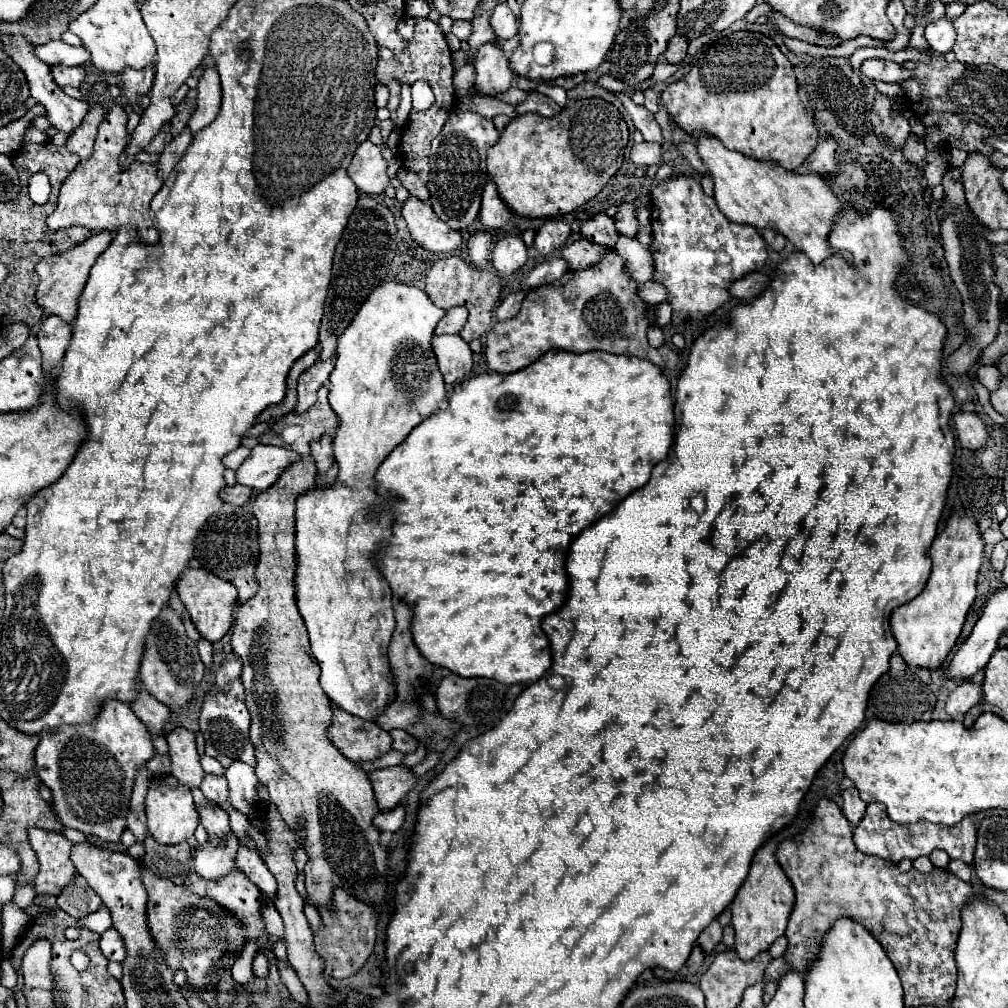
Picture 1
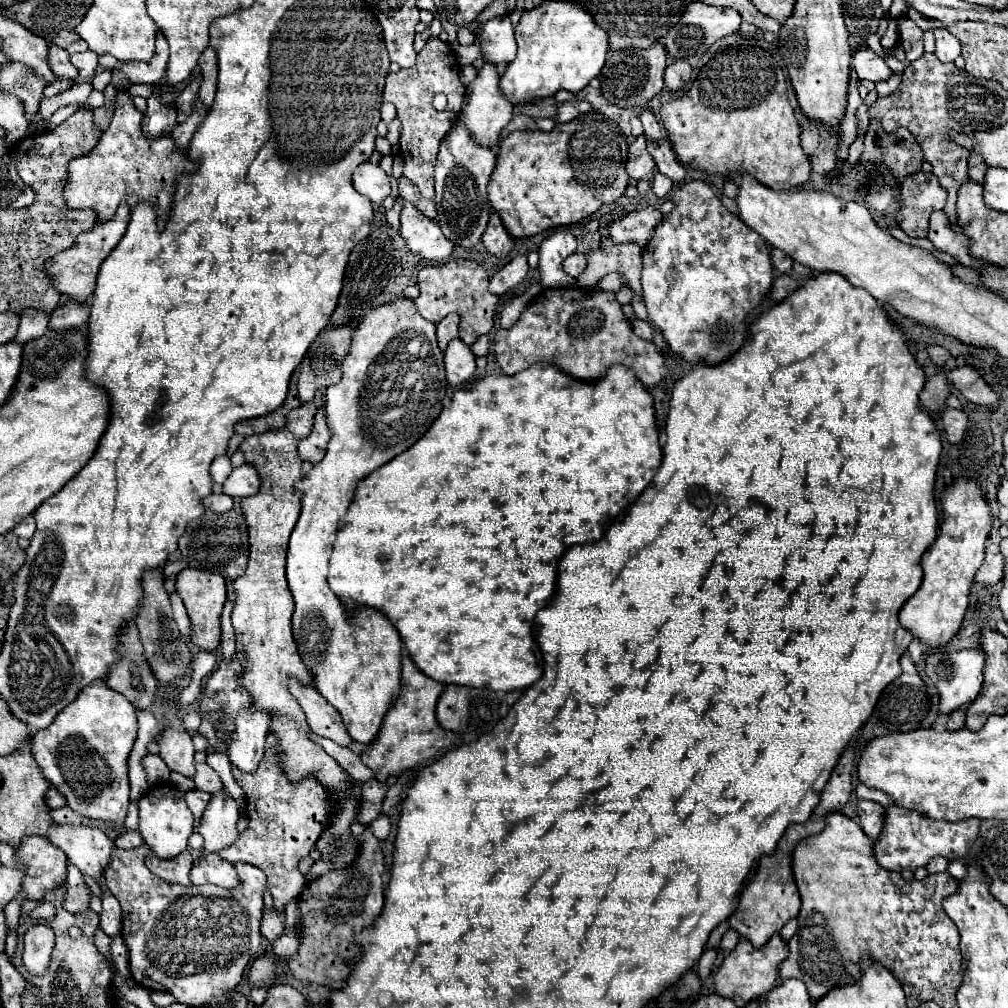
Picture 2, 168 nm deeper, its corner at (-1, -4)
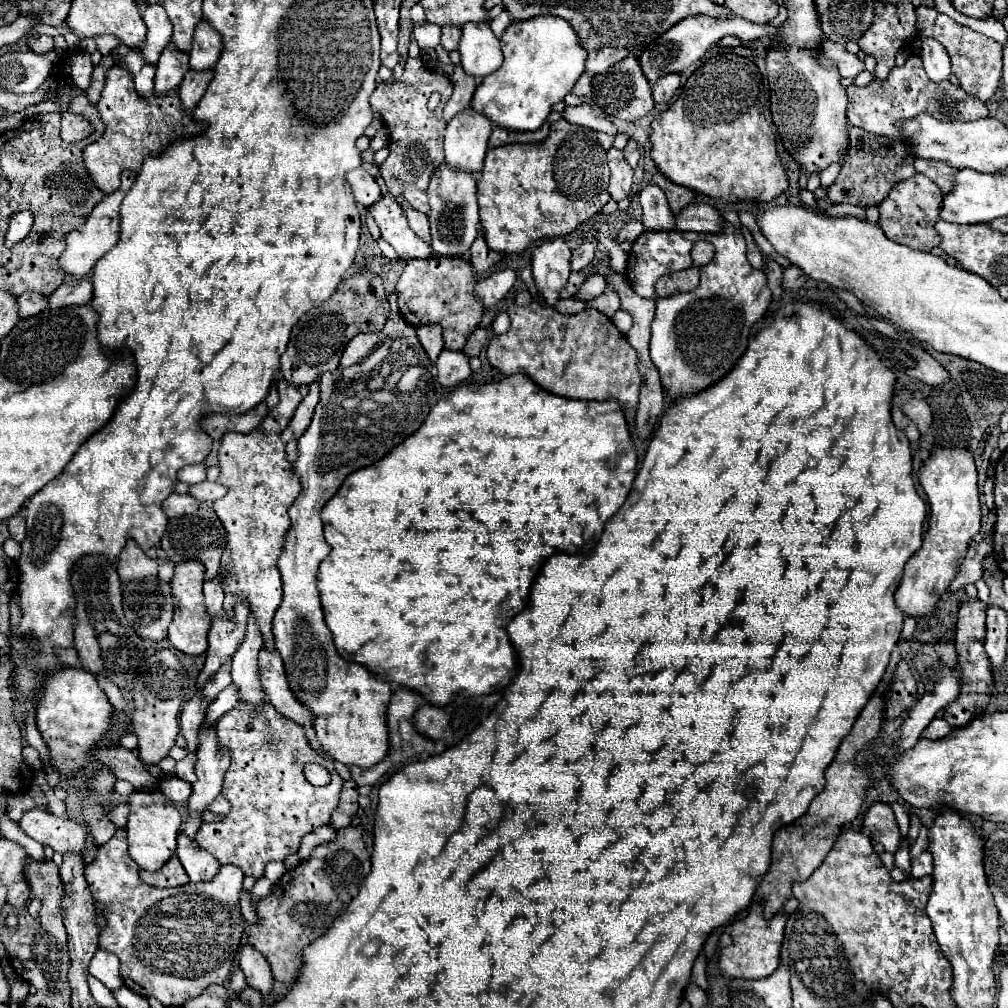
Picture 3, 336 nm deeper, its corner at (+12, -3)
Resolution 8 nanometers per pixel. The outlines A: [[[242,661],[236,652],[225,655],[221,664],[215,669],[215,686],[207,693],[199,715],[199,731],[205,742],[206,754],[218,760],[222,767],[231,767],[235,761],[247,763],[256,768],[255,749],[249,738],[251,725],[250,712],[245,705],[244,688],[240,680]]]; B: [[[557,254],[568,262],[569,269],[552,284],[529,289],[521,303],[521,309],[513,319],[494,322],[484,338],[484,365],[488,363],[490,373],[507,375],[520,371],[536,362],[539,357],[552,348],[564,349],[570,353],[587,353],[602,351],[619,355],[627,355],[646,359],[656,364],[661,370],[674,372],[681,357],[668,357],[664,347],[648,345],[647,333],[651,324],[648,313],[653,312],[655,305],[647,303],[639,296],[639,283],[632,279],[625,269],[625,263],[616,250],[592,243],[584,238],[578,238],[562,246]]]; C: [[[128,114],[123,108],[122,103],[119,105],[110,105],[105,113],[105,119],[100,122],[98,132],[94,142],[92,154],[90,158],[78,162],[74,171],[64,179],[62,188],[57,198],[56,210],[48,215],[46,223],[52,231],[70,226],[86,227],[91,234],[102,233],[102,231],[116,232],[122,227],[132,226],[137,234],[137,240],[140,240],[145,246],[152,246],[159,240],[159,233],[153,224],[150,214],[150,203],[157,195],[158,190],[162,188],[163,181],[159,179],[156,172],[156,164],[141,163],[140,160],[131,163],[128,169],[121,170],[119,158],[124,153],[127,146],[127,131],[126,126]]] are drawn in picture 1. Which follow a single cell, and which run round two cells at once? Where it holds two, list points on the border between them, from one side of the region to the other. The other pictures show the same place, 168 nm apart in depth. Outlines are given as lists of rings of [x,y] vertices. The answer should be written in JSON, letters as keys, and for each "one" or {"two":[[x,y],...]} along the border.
{"A":{"two":[[239,680],[228,690],[218,690],[214,687]]},"B":{"two":[[607,248],[592,266],[583,269],[569,268]]},"C":"one"}

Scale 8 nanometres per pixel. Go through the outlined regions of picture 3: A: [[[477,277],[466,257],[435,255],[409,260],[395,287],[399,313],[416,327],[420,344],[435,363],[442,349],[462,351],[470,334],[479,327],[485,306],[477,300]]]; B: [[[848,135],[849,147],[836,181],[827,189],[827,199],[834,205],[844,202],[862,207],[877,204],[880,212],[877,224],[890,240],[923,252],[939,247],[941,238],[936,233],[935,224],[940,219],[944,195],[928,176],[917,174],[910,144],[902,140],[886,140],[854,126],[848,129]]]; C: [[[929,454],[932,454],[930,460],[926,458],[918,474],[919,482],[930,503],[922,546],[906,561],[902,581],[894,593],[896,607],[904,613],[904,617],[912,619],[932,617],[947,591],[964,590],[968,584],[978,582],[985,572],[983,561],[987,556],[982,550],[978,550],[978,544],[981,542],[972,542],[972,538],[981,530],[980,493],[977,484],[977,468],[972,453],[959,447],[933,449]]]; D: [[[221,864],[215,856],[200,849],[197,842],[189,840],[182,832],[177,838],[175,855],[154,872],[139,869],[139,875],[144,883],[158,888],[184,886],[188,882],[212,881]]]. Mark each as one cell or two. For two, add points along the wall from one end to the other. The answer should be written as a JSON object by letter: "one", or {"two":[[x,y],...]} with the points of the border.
{"A":{"two":[[417,329],[420,325],[426,323],[437,323],[441,327],[443,344],[445,346]]},"B":{"two":[[916,173],[908,179],[900,181],[878,205]]},"C":{"two":[[971,541],[968,544],[965,557],[949,583],[949,590]]},"D":{"two":[[176,854],[183,868],[190,881]]}}

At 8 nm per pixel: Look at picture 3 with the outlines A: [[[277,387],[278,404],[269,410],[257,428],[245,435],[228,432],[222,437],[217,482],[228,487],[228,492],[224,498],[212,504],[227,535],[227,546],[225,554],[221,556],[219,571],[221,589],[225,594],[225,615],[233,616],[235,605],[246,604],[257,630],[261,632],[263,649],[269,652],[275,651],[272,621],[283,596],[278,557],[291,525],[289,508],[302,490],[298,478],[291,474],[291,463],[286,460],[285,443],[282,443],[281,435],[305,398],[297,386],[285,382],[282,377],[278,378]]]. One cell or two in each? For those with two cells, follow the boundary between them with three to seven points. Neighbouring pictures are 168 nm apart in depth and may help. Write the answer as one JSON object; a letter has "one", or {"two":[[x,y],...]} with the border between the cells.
{"A":"one"}

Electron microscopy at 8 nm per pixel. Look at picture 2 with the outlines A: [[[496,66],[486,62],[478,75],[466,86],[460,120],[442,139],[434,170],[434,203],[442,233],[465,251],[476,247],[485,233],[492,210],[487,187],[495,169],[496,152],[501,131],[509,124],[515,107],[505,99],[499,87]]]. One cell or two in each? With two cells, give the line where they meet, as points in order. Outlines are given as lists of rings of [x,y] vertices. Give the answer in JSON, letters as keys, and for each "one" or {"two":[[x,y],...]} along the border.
{"A":{"two":[[461,120],[468,135],[476,144],[494,150]]}}

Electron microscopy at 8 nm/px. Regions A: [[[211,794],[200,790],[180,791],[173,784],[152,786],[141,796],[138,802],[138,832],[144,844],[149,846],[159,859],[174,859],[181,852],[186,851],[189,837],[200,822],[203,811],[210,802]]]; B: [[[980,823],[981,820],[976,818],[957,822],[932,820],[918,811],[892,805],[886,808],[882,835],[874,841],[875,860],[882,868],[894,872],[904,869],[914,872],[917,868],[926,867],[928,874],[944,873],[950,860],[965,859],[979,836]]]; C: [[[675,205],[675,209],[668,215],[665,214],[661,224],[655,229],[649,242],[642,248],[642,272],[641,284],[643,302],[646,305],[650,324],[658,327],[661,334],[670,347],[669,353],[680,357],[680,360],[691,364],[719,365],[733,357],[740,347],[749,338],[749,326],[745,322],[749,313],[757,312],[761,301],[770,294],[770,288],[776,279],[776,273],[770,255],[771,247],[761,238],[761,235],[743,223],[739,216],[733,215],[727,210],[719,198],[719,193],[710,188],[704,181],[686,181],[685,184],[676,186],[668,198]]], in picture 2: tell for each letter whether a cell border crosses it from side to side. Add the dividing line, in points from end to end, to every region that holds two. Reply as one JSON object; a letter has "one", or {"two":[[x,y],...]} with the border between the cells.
{"A":{"two":[[185,793],[183,797],[195,823]]},"B":{"two":[[949,860],[942,855],[935,855],[926,866]]},"C":"one"}

